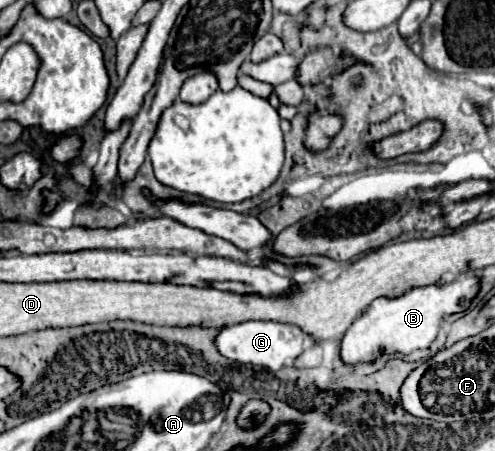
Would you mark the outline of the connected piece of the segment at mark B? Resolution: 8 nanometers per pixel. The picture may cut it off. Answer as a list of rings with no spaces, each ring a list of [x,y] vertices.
[[[470,276],[464,282],[446,282],[442,286],[426,286],[414,288],[408,294],[388,300],[376,298],[368,310],[348,328],[342,340],[342,360],[344,362],[358,362],[358,360],[372,360],[380,352],[386,354],[408,354],[416,348],[428,348],[436,336],[444,314],[454,314],[462,308],[462,298],[472,300],[478,292],[478,278]]]

